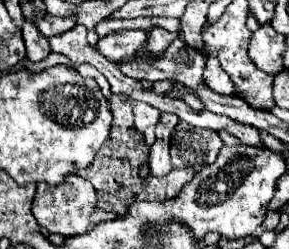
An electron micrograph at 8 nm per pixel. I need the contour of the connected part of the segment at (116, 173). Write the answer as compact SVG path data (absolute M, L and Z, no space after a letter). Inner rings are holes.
M114 94L110 98L110 110L114 114L114 126L110 130L110 140L106 140L106 144L102 144L102 148L98 150L96 158L92 160L90 168L84 168L82 172L78 172L82 178L90 180L96 188L98 194L98 206L102 210L114 212L118 216L122 216L126 212L126 208L136 200L166 200L166 198L174 198L184 184L188 184L194 176L192 170L178 170L174 168L170 174L166 174L164 178L154 178L148 176L148 182L144 184L138 178L138 168L140 164L144 164L148 160L148 146L144 144L140 132L134 128L134 114L132 114L132 106L126 104L122 100L122 96Z

